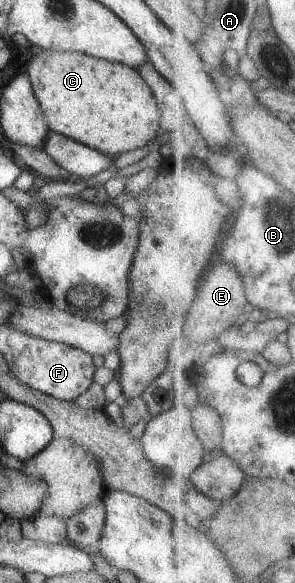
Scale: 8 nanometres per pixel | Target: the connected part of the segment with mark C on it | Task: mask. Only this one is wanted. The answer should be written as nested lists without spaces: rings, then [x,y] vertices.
[[[43,50],[43,53],[29,61],[27,73],[51,132],[60,133],[110,157],[145,146],[155,146],[167,134],[161,126],[160,109],[151,88],[138,70],[131,66],[81,52]]]

